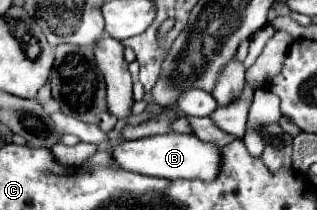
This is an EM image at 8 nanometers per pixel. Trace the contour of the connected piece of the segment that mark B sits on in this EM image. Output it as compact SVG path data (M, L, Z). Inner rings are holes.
M165 133L143 137L137 141L125 141L113 151L115 165L125 171L163 177L163 179L201 179L213 181L219 175L221 167L221 149L215 143L205 143L197 135L181 135L181 133Z

